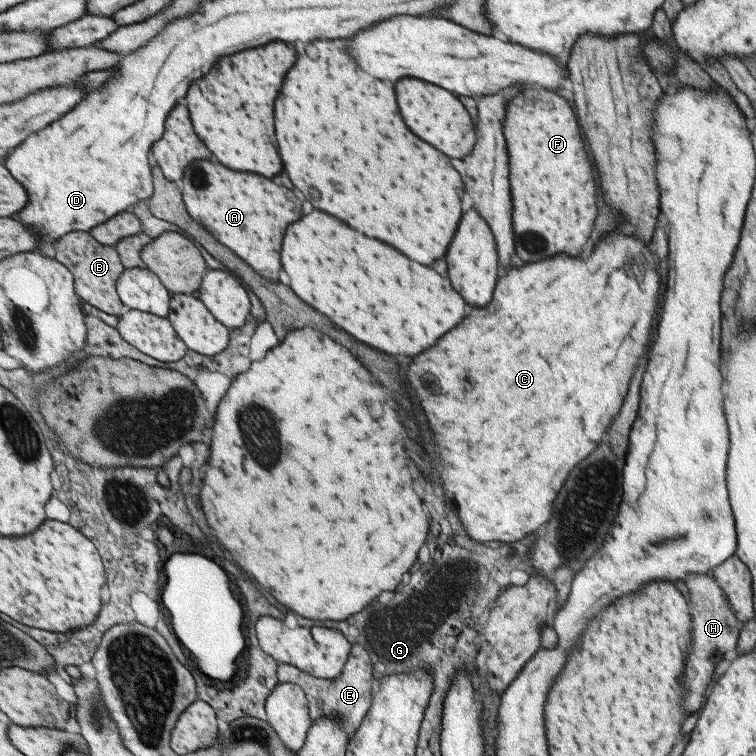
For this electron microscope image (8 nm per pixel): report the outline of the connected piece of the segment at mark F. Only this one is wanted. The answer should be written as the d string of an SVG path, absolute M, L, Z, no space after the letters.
M532 86L517 92L504 109L515 254L525 263L555 254L582 256L579 250L591 234L599 194L595 170L583 148L575 112L553 91Z

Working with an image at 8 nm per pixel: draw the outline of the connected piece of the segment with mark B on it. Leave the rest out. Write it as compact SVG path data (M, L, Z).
M73 231L54 244L55 258L61 261L76 276L76 291L85 300L85 305L95 306L97 309L117 317L127 312L127 306L121 300L117 290L117 281L126 271L124 261L115 246L101 244L90 231Z

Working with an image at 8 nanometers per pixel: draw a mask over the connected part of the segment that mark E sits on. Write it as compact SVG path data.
M353 644L344 671L335 678L320 679L286 663L278 663L275 674L279 683L300 685L300 689L305 693L308 702L308 713L312 722L321 716L330 717L333 715L334 719L339 719L347 732L352 734L356 731L359 723L363 722L364 716L372 706L372 689L375 675L372 672L371 655L358 644Z

